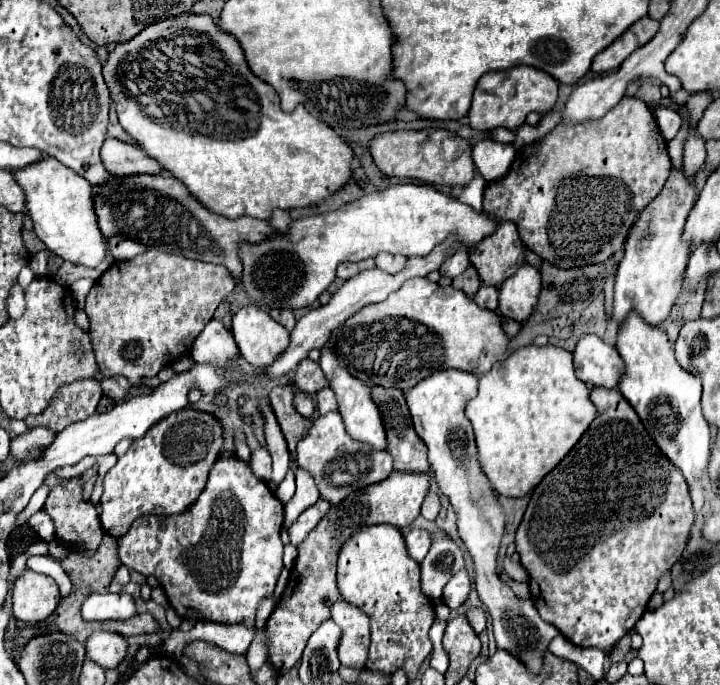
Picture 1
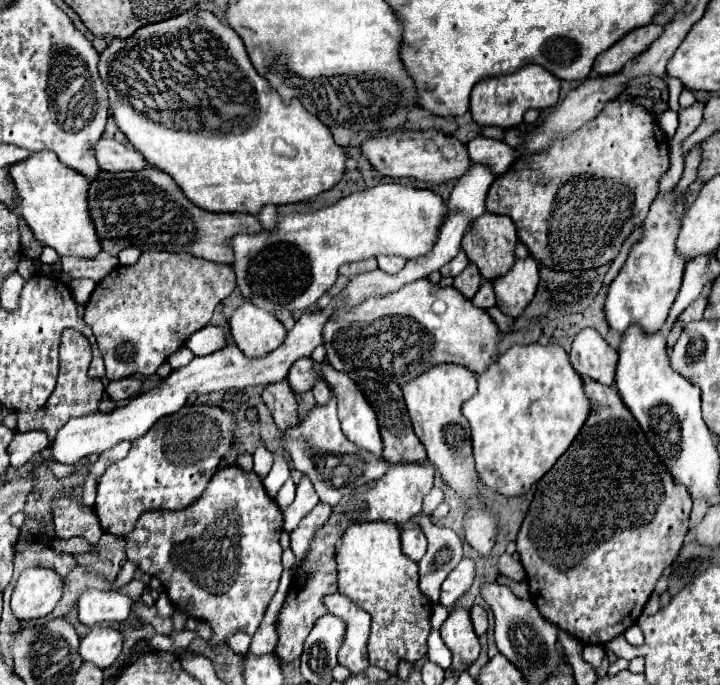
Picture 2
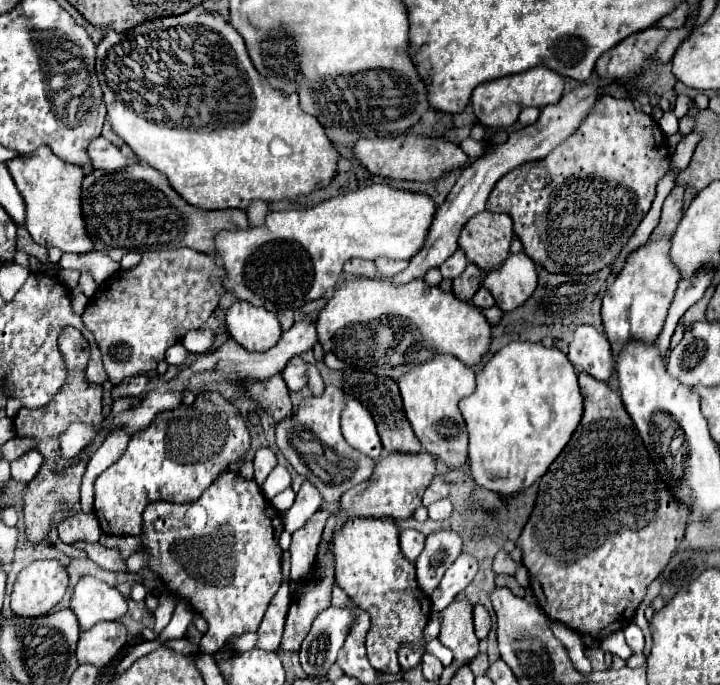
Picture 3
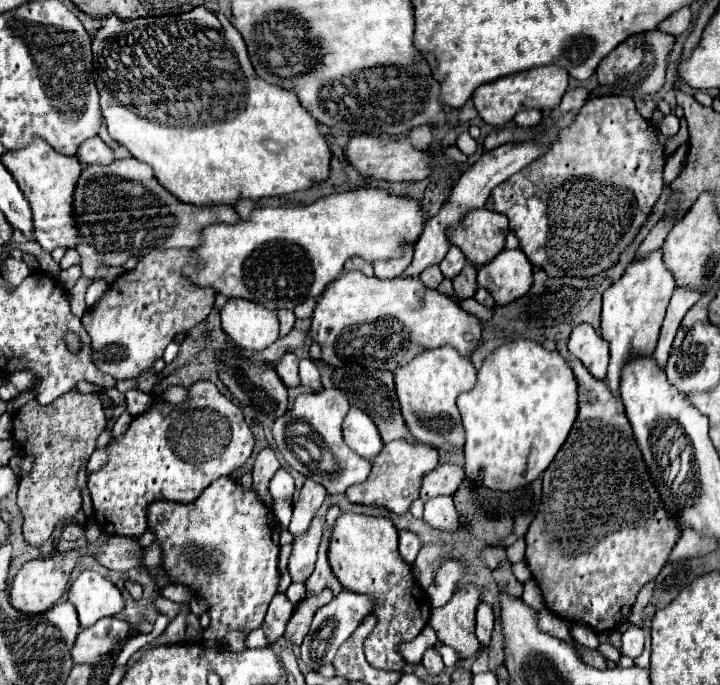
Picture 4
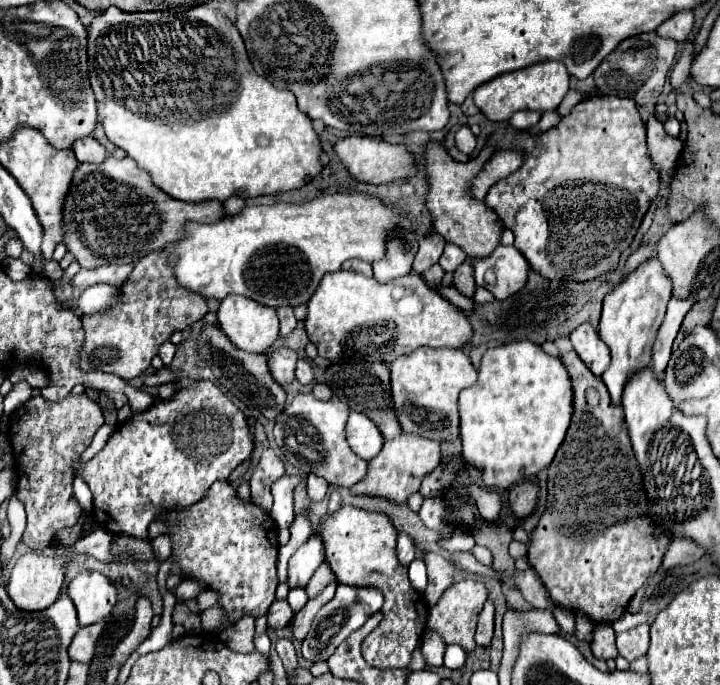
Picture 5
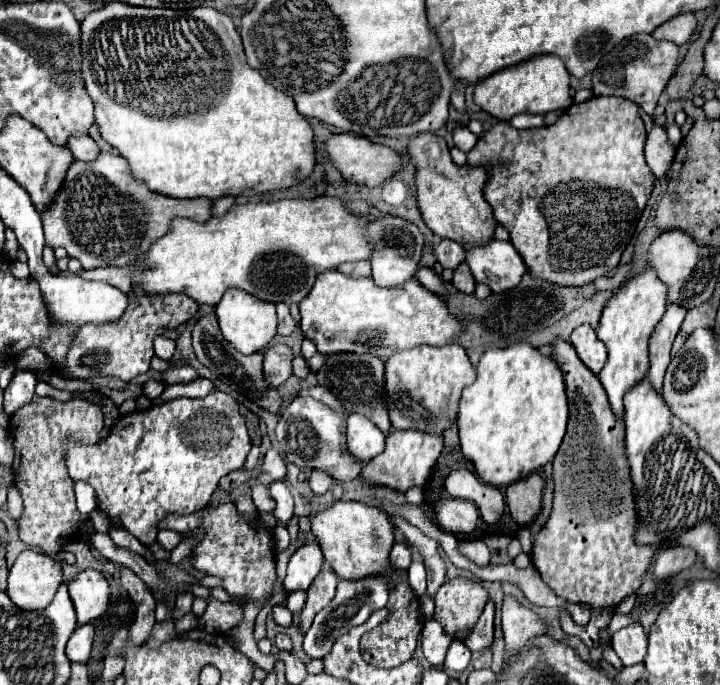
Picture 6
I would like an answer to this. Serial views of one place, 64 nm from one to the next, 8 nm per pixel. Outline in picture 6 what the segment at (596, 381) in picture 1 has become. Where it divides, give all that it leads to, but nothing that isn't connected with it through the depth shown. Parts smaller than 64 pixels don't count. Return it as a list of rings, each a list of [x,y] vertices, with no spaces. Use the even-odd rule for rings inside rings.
[[[582,324],[574,328],[570,334],[570,342],[574,344],[578,358],[594,372],[600,372],[600,366],[604,366],[606,360],[606,346],[596,338],[596,332],[590,324]]]

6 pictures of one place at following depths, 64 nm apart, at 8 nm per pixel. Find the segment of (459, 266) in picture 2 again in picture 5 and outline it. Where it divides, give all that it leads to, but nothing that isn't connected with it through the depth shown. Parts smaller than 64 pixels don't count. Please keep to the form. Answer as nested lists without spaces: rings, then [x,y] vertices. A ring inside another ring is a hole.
[[[446,242],[446,246],[444,246],[444,252],[442,252],[442,256],[440,256],[440,266],[444,268],[444,272],[454,272],[462,262],[466,260],[466,254],[464,254],[464,250],[460,248],[460,246],[456,246],[456,244],[450,244],[450,242]]]

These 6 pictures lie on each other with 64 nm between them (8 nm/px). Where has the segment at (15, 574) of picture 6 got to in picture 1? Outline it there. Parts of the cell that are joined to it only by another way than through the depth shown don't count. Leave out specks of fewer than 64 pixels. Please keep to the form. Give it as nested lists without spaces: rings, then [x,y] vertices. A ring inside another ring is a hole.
[[[24,570],[16,580],[12,592],[14,618],[22,622],[42,622],[46,620],[60,602],[60,590],[54,578],[38,574],[34,570]]]

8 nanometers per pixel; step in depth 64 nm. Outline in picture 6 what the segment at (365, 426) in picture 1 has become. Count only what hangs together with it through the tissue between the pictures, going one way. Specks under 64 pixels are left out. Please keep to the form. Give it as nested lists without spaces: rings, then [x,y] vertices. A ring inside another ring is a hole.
[[[358,414],[348,416],[346,434],[350,454],[362,462],[370,462],[386,446],[386,434],[380,428],[376,428],[368,418]]]

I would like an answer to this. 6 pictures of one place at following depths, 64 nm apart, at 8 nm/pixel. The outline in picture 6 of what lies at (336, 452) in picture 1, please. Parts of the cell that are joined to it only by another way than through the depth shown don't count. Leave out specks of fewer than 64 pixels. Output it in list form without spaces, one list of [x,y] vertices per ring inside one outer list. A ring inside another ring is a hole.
[[[300,396],[290,402],[276,426],[276,438],[286,458],[300,468],[324,468],[336,480],[352,480],[360,472],[360,462],[340,452],[340,416],[312,396]]]

